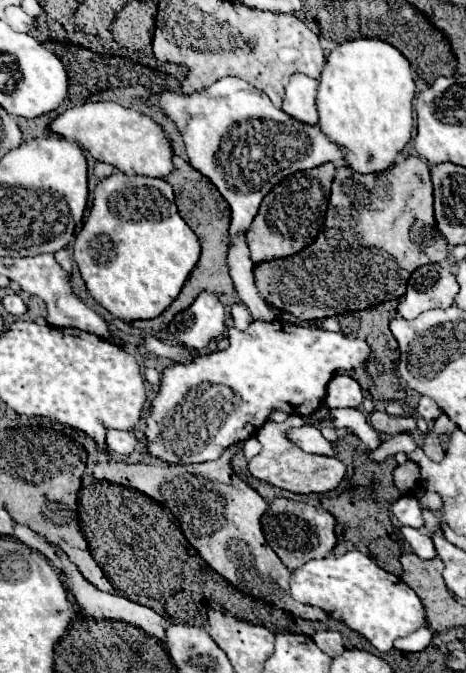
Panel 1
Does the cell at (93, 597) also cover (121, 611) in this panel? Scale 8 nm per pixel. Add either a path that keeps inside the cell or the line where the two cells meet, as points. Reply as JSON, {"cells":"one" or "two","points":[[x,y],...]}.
{"cells":"one","points":[[107,604]]}

